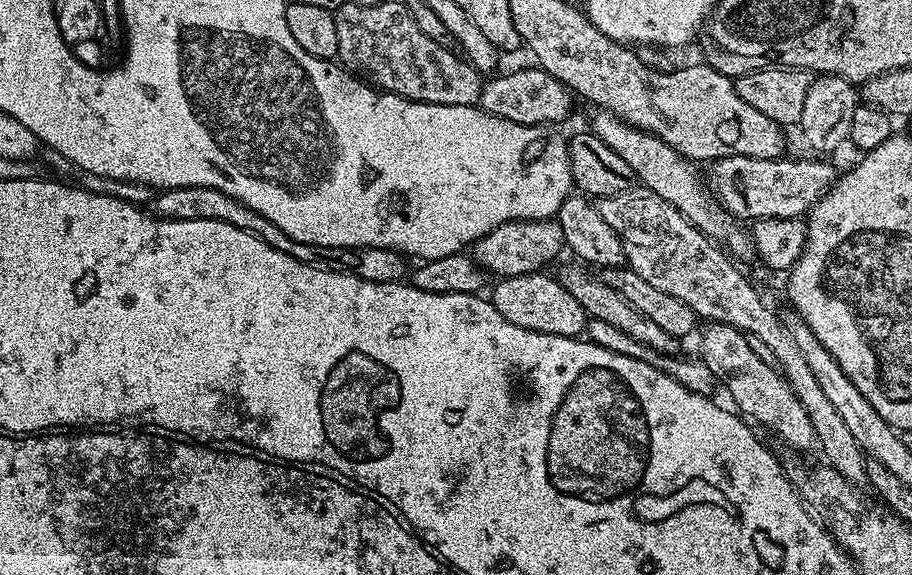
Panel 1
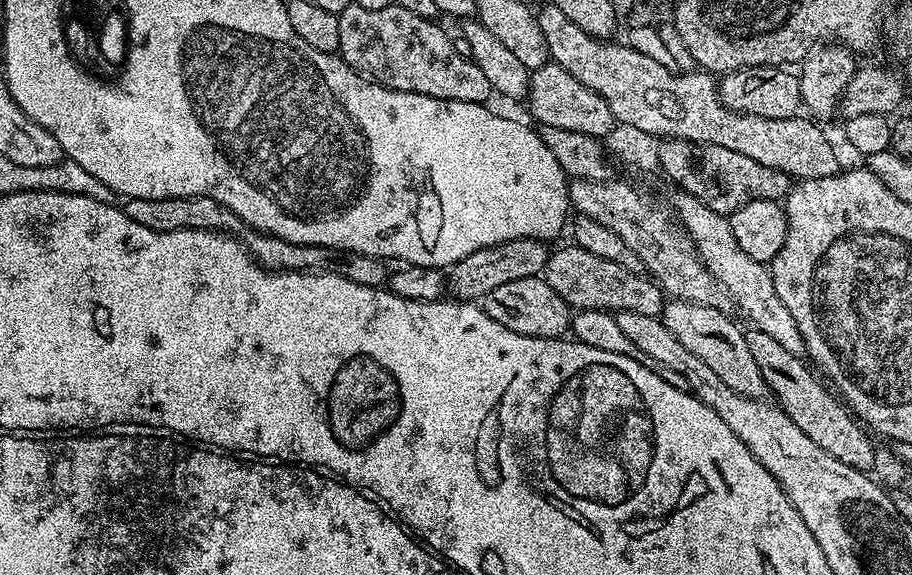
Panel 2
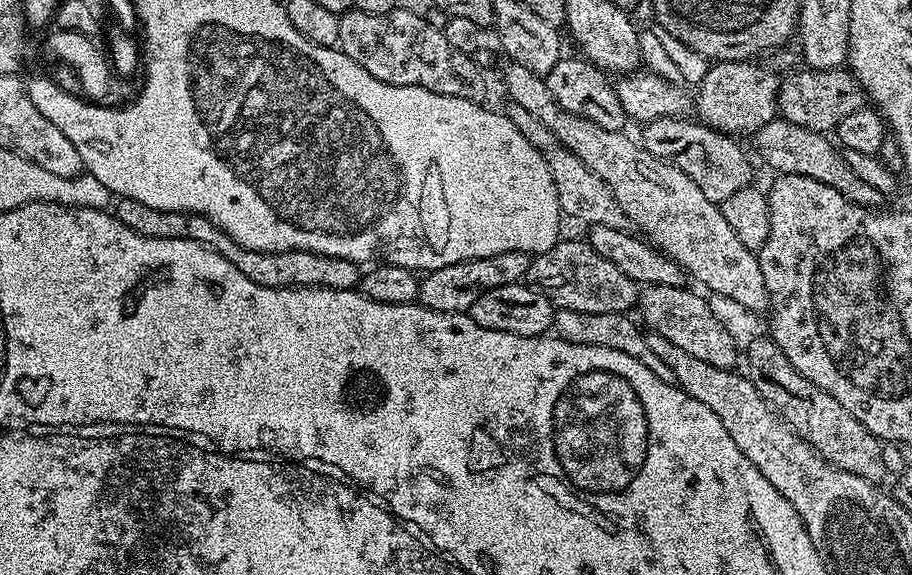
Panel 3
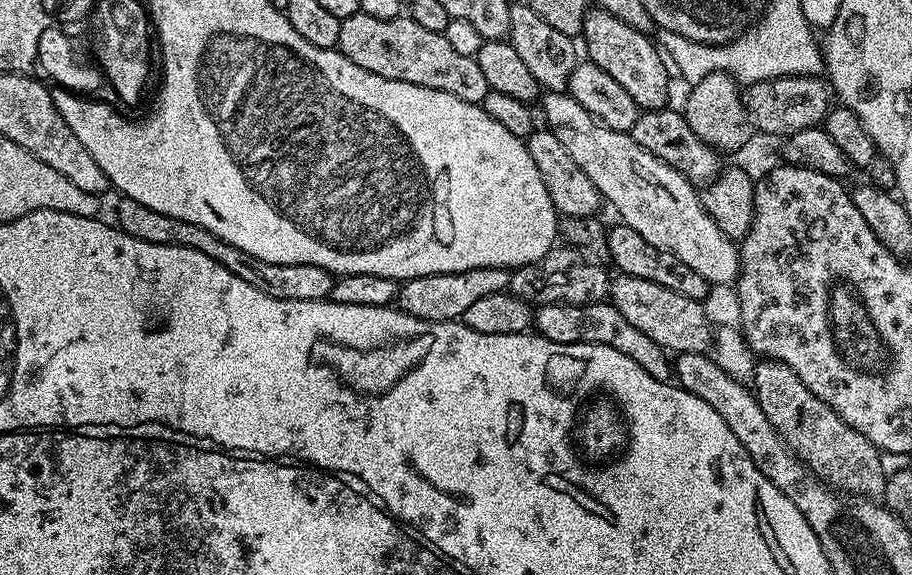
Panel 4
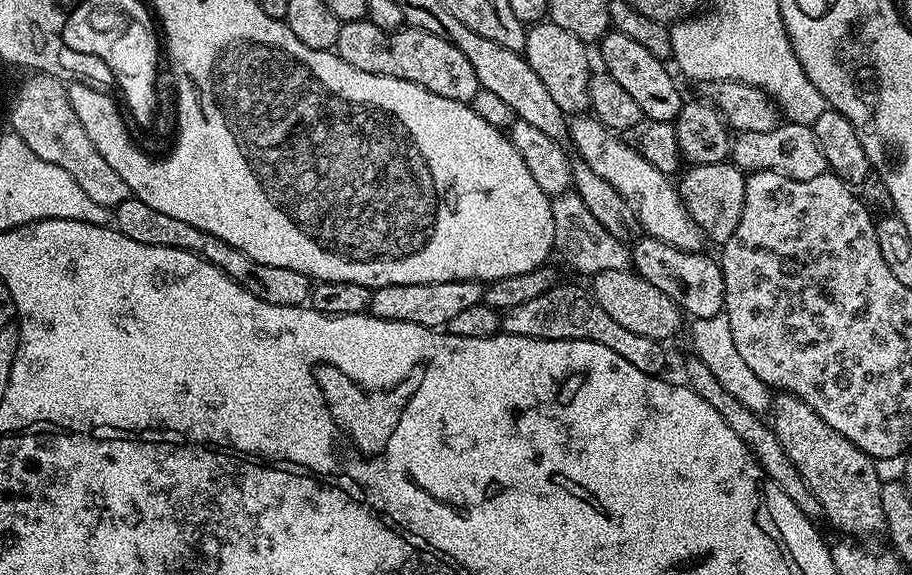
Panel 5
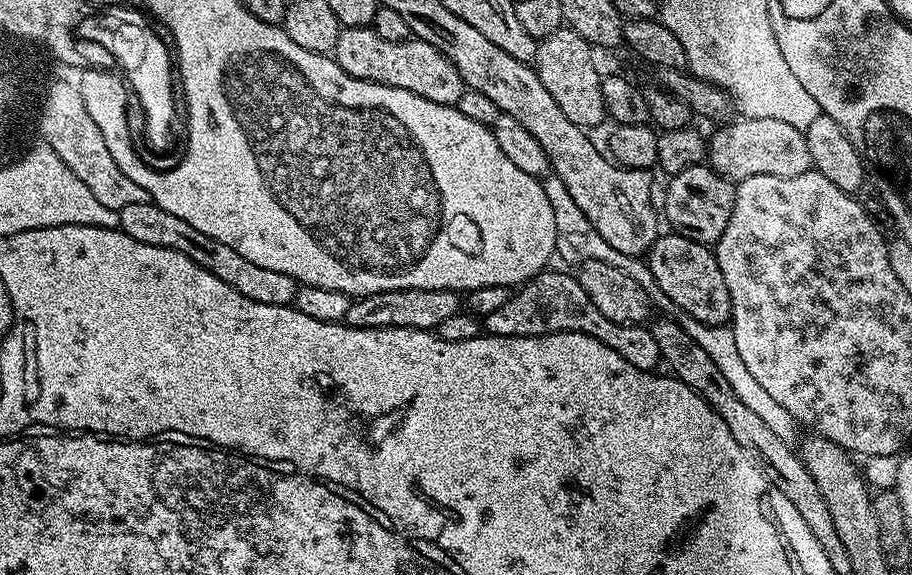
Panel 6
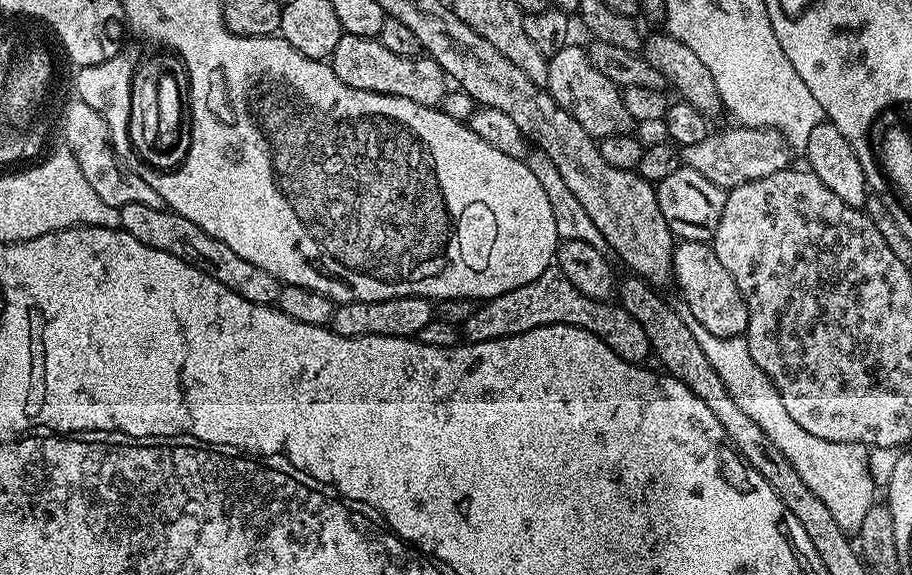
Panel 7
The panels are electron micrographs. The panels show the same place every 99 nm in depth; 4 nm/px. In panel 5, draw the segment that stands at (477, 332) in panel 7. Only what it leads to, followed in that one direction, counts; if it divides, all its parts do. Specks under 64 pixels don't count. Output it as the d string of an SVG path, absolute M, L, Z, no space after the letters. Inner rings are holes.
M561 283L555 288L538 294L538 298L530 298L530 302L522 302L522 306L509 308L502 316L502 328L510 336L529 336L535 340L589 340L606 346L606 350L614 350L621 358L626 358L630 366L642 370L642 374L659 377L664 368L665 345L654 338L646 338L646 334L634 334L634 330L626 330L626 326L614 322L602 306L593 300L587 291L575 288L572 284Z

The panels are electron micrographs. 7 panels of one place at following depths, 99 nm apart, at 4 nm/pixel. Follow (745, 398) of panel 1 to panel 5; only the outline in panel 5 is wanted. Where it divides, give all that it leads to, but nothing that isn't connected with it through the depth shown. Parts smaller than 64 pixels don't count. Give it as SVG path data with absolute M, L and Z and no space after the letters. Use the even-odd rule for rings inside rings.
M602 270L591 277L590 295L593 300L614 318L614 322L626 326L626 330L634 330L634 334L646 334L646 338L654 338L661 342L668 339L680 328L682 313L680 308L658 286L650 286L646 278L636 275L632 270Z

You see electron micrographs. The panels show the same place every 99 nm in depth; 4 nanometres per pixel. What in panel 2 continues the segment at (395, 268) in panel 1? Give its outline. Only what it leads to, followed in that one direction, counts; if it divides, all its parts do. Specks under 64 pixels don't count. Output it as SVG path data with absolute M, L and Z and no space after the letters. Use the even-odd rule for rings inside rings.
M183 196L182 198L134 198L125 199L122 204L126 218L130 222L138 222L138 226L146 226L146 230L169 232L170 230L202 230L221 232L223 236L234 238L251 254L256 262L270 272L329 272L342 278L350 278L358 282L358 286L379 288L387 281L390 268L379 256L343 252L337 248L314 246L313 244L295 244L286 242L286 238L271 236L265 232L254 230L230 206L222 206L222 202L214 202L209 196Z

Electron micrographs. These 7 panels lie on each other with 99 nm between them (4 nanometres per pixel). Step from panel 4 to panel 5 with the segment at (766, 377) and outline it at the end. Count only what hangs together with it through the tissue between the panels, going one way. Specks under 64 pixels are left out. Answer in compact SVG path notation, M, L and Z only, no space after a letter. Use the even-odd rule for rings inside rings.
M780 392L773 397L771 416L773 415L773 420L770 420L773 432L779 440L779 444L784 450L786 450L787 457L790 458L791 464L795 466L800 474L803 476L803 480L807 482L807 486L811 489L812 493L819 500L819 504L823 508L825 521L829 521L836 529L844 532L842 533L848 538L860 538L856 536L872 536L875 534L876 530L881 531L884 528L885 516L882 514L882 504L881 504L881 486L882 483L876 474L876 468L874 466L874 460L871 456L865 454L865 452L858 446L854 446L848 438L843 438L842 434L838 434L832 426L828 426L826 422L822 421L822 418L815 414L814 410L810 410L808 406L801 399L797 398L796 395L789 392Z

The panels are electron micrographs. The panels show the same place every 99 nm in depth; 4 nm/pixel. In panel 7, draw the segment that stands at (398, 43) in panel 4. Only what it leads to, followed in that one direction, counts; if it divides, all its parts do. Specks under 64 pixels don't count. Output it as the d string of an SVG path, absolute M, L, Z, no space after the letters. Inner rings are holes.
M347 34L338 38L338 46L334 46L330 63L334 74L338 74L346 86L354 86L354 90L370 90L398 98L410 98L410 102L418 102L418 106L435 108L450 90L450 81L444 75L442 66L438 66L438 62L434 62L431 56L394 54L382 46L379 38L358 38Z

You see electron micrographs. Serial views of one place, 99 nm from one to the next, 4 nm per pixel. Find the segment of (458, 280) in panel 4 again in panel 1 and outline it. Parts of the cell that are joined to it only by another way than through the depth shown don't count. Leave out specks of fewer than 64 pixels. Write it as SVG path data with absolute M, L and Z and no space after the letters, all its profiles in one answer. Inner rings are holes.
M553 218L550 220L511 220L494 226L494 230L490 230L471 245L470 255L485 273L492 275L493 272L493 277L503 278L541 271L559 252L564 251L562 226Z

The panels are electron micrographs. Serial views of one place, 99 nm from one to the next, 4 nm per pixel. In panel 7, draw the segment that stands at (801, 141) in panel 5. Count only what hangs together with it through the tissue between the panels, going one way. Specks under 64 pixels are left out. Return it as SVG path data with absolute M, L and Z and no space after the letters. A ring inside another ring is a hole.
M735 126L721 134L710 132L697 145L681 148L681 163L692 168L722 189L737 188L748 181L776 174L789 167L791 151L785 138L776 129Z

